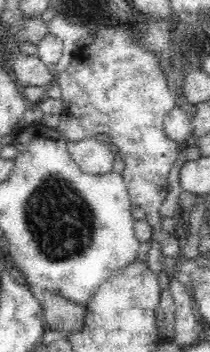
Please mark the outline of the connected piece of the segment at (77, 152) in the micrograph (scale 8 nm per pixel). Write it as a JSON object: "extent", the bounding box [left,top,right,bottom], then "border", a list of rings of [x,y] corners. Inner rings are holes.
{"extent":[66,137,118,174],"border":[[[94,137],[84,141],[68,141],[66,149],[72,160],[86,174],[106,174],[118,167],[114,159],[115,150]]]}

